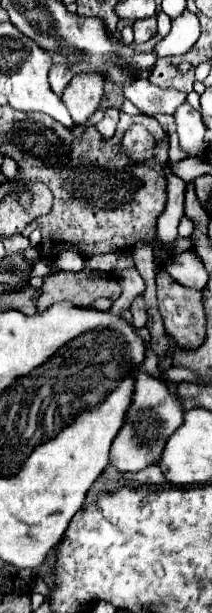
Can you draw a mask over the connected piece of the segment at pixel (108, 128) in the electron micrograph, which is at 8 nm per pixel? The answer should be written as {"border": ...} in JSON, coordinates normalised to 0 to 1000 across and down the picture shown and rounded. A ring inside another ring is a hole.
{"border":[[[500,176],[491,192],[472,199],[453,199],[443,209],[472,215],[481,225],[528,225],[538,212],[547,212],[547,202],[557,202],[557,179],[547,176]]]}

